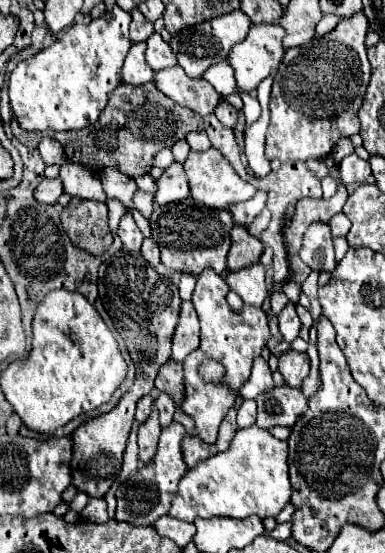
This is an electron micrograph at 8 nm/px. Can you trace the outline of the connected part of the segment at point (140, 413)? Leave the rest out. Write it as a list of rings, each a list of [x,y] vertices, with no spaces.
[[[152,395],[140,399],[138,409],[136,409],[136,421],[138,421],[138,423],[144,423],[144,421],[150,417],[150,413],[152,413],[152,401],[154,401]]]

